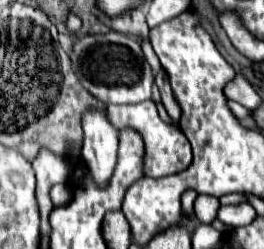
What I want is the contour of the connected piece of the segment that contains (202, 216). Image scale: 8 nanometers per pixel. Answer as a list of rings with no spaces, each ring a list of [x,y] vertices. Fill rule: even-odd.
[[[206,194],[204,196],[198,196],[196,198],[196,204],[194,204],[194,212],[196,212],[198,222],[212,224],[216,220],[218,208],[220,208],[220,202],[214,196],[206,196]]]

